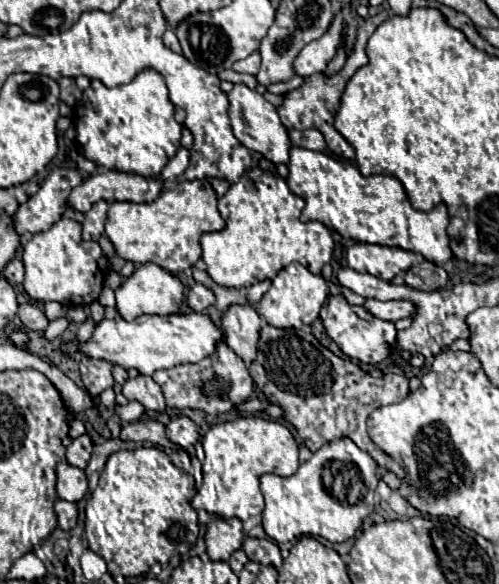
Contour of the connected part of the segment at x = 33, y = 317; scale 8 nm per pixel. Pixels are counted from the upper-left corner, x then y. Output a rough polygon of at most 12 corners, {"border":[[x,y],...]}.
{"border":[[34,303],[20,305],[18,317],[26,329],[44,331],[48,317]]}

